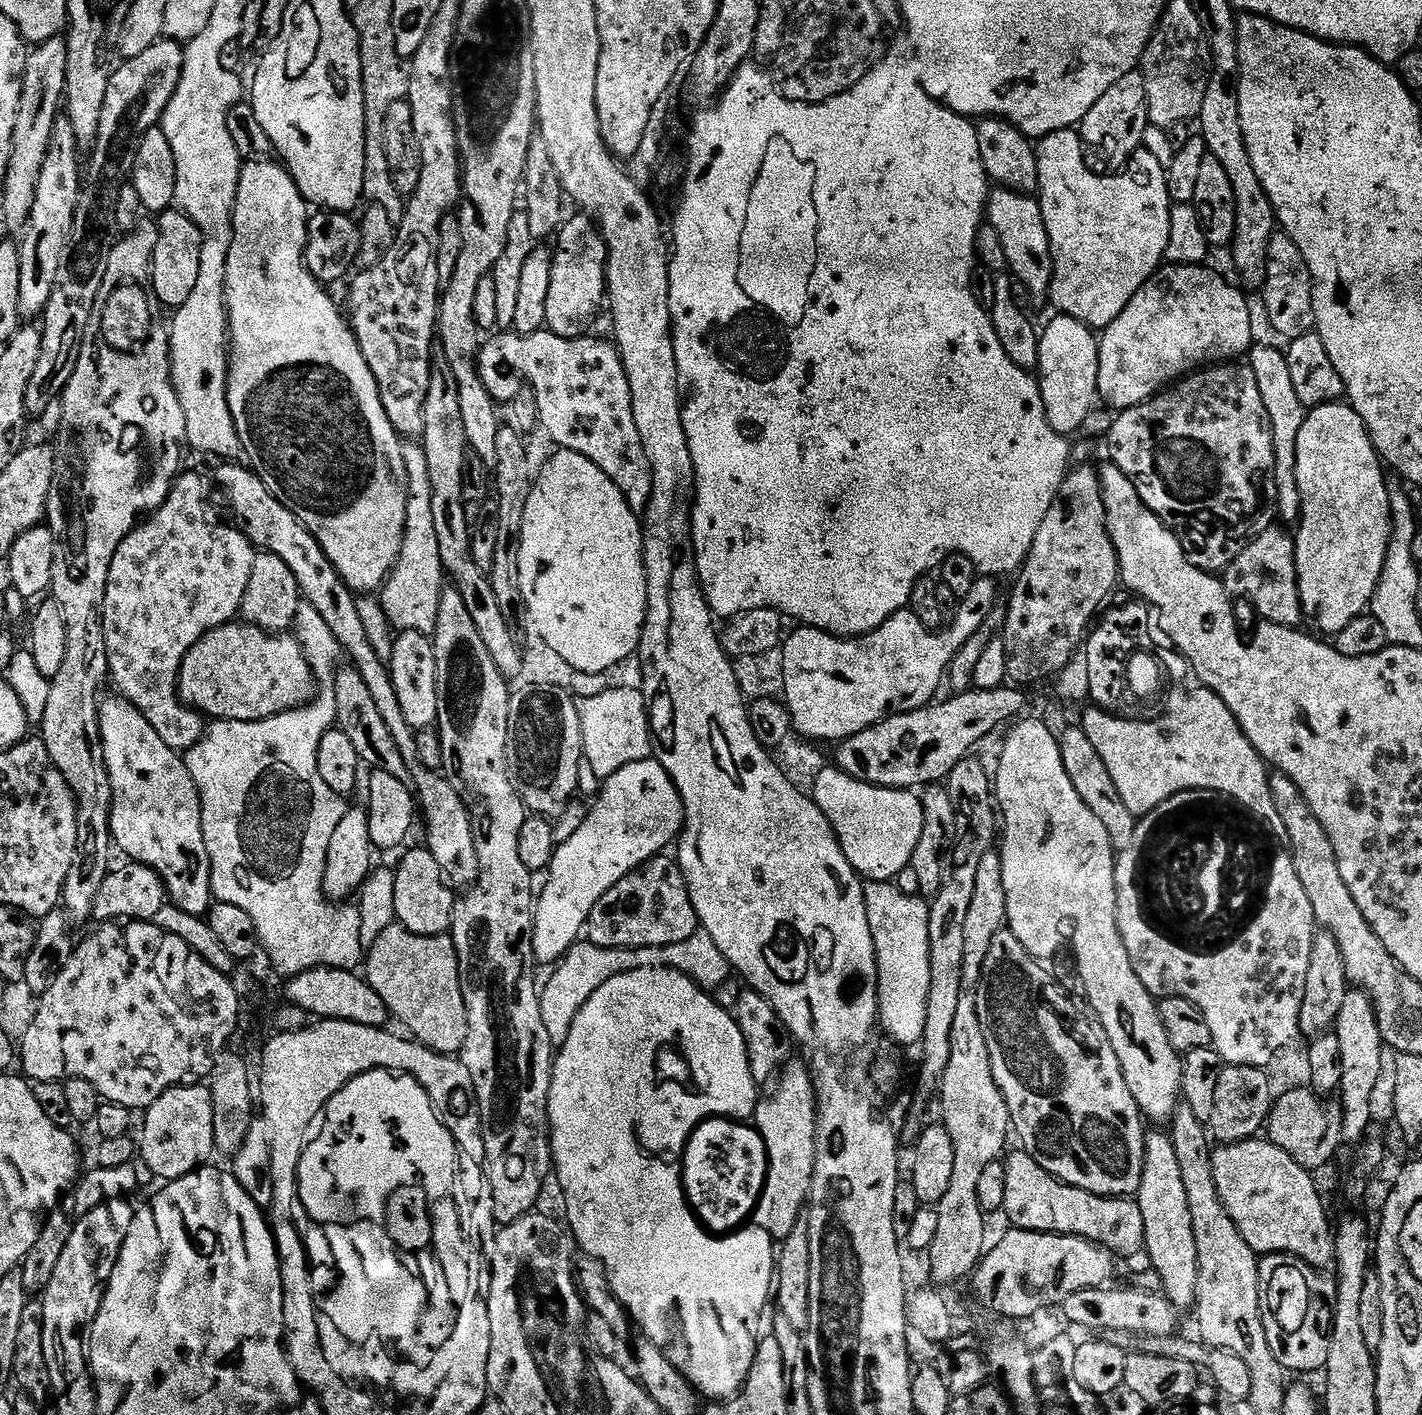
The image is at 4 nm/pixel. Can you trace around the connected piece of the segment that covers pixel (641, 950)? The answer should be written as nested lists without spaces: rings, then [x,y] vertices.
[[[697,929],[695,934],[686,938],[683,942],[671,943],[664,947],[638,947],[638,948],[604,948],[594,946],[587,940],[577,942],[567,953],[564,959],[553,969],[554,974],[549,978],[545,988],[541,989],[540,1009],[542,1010],[542,1020],[545,1023],[546,1032],[550,1036],[551,1044],[554,1048],[564,1045],[566,1038],[570,1034],[570,1026],[573,1025],[574,1018],[577,1017],[579,1010],[589,1000],[591,994],[598,990],[599,986],[604,985],[610,978],[616,977],[620,973],[629,973],[630,970],[650,969],[650,968],[672,968],[679,972],[691,976],[702,989],[707,992],[716,992],[720,986],[732,975],[728,959],[722,954],[722,950],[716,945],[714,938],[704,929]]]

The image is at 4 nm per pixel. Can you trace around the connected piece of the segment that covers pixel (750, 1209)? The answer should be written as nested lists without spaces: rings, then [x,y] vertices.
[[[759,1099],[754,1101],[748,1116],[708,1112],[708,1116],[700,1116],[700,1120],[688,1128],[684,1148],[680,1148],[680,1164],[676,1164],[676,1168],[680,1168],[680,1200],[684,1200],[688,1216],[692,1216],[692,1224],[696,1224],[708,1240],[724,1244],[724,1240],[736,1240],[736,1236],[748,1236],[748,1232],[764,1232],[764,1236],[768,1236],[768,1252],[778,1252],[772,1229],[759,1219],[773,1174],[772,1149],[760,1129],[759,1105]]]

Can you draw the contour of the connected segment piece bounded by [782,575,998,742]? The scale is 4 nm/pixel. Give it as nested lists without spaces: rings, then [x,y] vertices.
[[[991,576],[977,578],[970,586],[970,594],[959,601],[952,625],[950,620],[943,630],[927,628],[915,614],[905,610],[895,612],[865,636],[855,638],[834,636],[811,626],[789,631],[782,644],[782,699],[792,713],[793,729],[812,742],[841,742],[893,713],[910,712],[933,703],[958,650],[998,608],[996,584]]]

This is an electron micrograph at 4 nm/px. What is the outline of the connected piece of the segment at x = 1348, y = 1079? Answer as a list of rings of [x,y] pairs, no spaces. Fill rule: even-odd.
[[[1356,986],[1348,991],[1346,1002],[1342,1002],[1342,1010],[1338,1010],[1334,1031],[1342,1045],[1342,1082],[1338,1098],[1344,1114],[1343,1143],[1359,1145],[1368,1136],[1368,1127],[1374,1124],[1370,1100],[1378,1083],[1378,1073],[1382,1070],[1382,1050],[1386,1046],[1380,1033],[1380,1019],[1376,1016],[1376,1002],[1365,989]]]

